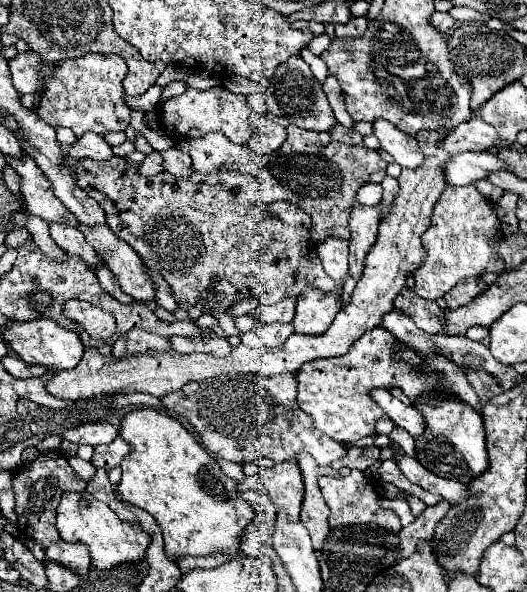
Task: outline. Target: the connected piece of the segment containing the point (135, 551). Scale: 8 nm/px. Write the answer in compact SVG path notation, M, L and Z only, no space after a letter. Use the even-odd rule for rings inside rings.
M88 491L84 493L64 493L56 511L56 529L60 537L68 543L84 543L90 549L92 565L100 571L108 571L116 565L138 565L146 559L146 549L150 545L150 535L138 525L120 521L118 515L102 501L94 499Z

